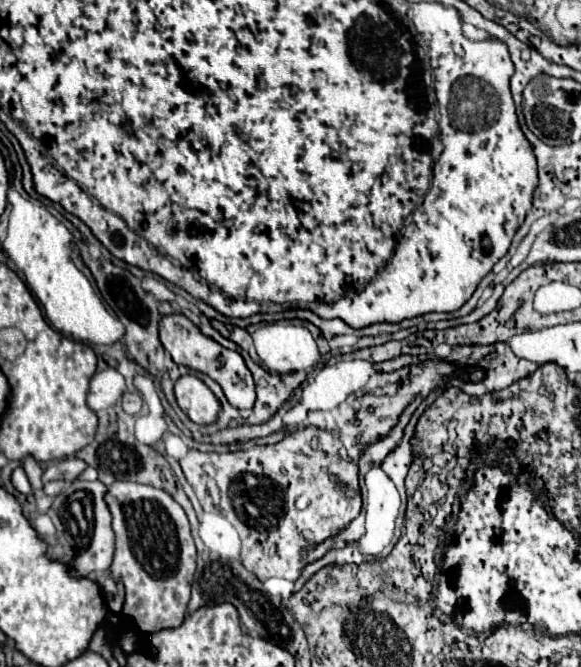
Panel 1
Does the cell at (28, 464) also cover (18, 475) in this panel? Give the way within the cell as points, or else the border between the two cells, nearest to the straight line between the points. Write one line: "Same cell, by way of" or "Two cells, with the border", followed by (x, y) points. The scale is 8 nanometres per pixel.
Two cells, with the border (22, 466), (25, 470), (25, 473), (27, 474), (27, 477), (29, 478), (29, 481), (31, 482), (32, 488), (35, 491)

